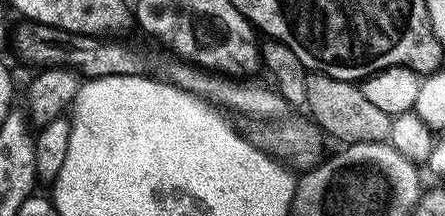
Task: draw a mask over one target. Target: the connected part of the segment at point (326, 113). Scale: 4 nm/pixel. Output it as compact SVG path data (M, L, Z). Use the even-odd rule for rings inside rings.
M309 72L306 79L306 112L313 117L311 120L325 134L328 132L334 140L340 141L339 143L344 145L387 141L393 119L390 115L386 115L386 111L381 111L379 107L372 106L362 96L359 84L334 79L325 73L313 72Z

